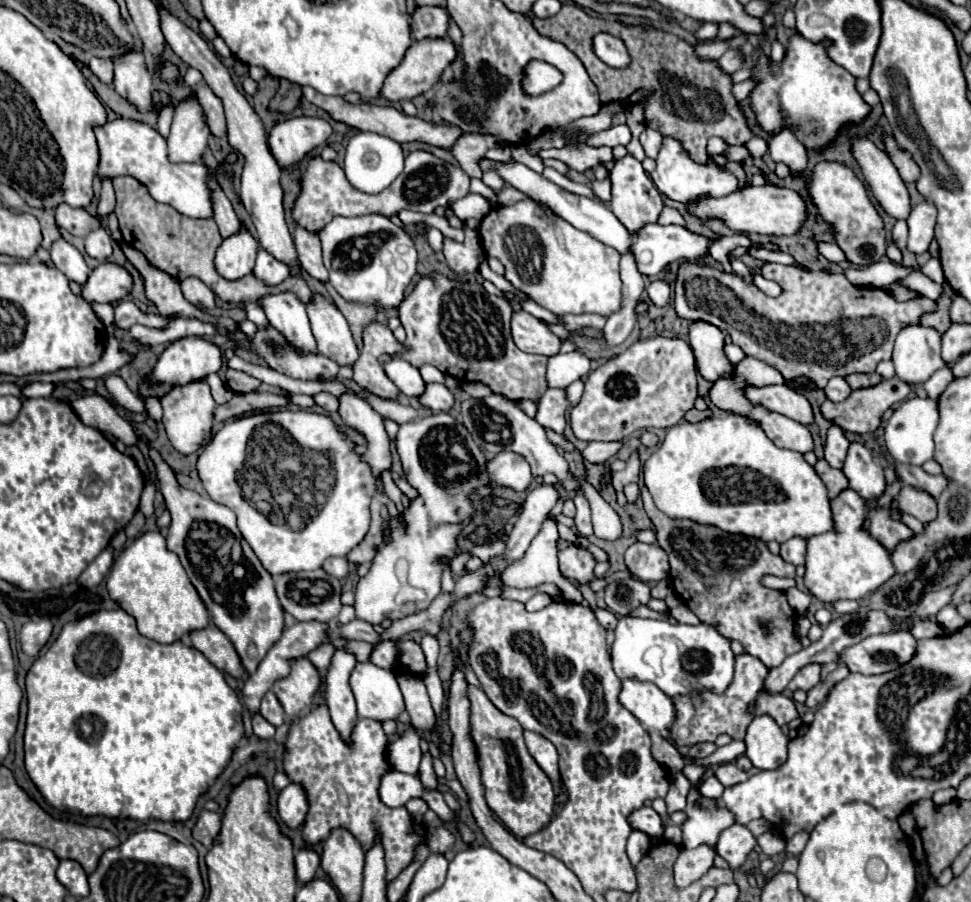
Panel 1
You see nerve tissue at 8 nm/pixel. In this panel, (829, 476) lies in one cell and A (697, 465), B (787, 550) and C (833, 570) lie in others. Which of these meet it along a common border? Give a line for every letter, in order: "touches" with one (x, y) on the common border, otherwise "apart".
A: touches (822, 481)
B: apart
C: touches (840, 493)

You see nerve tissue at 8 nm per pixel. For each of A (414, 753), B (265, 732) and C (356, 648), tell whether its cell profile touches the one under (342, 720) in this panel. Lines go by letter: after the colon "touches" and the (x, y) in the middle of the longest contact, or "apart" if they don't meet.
A: apart
B: apart
C: touches (351, 652)

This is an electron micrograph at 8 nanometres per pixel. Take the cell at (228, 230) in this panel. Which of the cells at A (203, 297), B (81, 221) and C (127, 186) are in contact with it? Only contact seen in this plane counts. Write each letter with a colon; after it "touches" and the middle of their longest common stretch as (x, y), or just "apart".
A: apart
B: apart
C: touches (218, 228)

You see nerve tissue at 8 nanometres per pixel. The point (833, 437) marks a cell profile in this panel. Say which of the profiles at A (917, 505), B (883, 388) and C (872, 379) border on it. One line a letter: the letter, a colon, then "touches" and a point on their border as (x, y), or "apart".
A: apart
B: touches (839, 427)
C: apart

